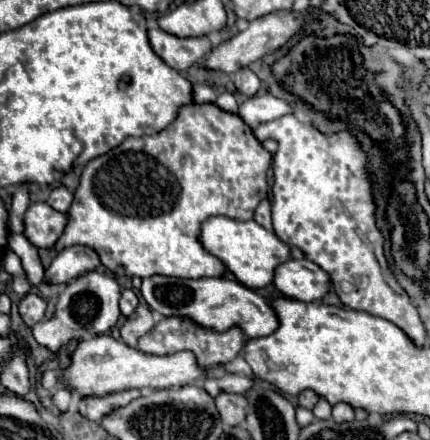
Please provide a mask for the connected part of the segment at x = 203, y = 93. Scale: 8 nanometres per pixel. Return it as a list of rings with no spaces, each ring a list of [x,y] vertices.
[[[194,84],[194,102],[202,104],[202,102],[214,102],[214,100],[216,100],[216,92],[210,86]]]

